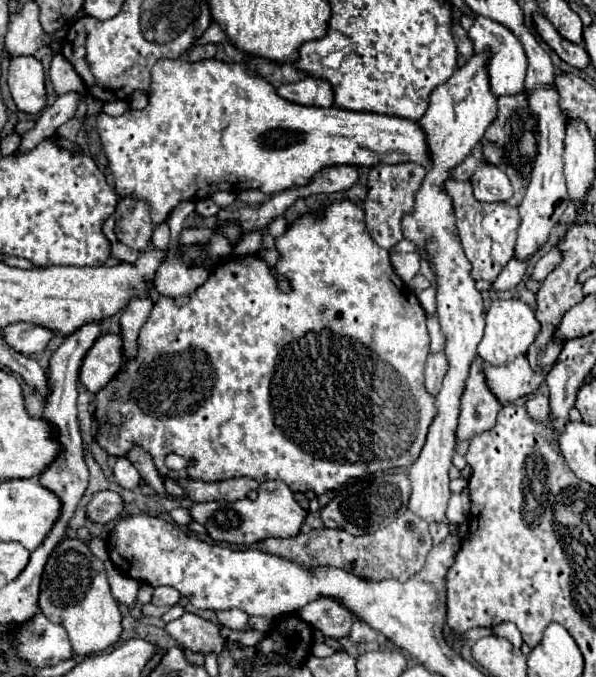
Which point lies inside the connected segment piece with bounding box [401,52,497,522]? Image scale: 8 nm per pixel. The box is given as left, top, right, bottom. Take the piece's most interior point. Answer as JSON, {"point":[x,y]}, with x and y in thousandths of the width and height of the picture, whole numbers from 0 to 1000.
{"point":[770,164]}

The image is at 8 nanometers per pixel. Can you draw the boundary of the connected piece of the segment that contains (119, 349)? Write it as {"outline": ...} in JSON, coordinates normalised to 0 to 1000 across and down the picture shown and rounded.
{"outline":[[[200,493],[166,496],[146,520],[133,561],[149,579],[166,579],[206,544],[206,502]]]}

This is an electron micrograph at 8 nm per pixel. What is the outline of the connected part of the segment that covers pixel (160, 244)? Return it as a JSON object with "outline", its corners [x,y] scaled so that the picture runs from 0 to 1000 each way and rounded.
{"outline":[[[273,328],[273,331],[263,331],[260,334],[260,343],[257,343],[257,352],[253,352],[253,357],[257,357],[257,363],[260,366],[280,366],[284,363],[284,334],[280,334],[280,328]]]}

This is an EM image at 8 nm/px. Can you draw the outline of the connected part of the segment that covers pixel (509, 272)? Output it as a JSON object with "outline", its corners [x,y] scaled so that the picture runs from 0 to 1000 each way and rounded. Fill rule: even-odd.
{"outline":[[[861,381],[861,384],[844,396],[844,402],[834,408],[834,414],[827,417],[827,428],[857,428],[857,425],[864,425],[864,422],[874,417],[881,399],[884,399],[884,390],[888,390],[888,387],[878,387],[878,384]]]}

